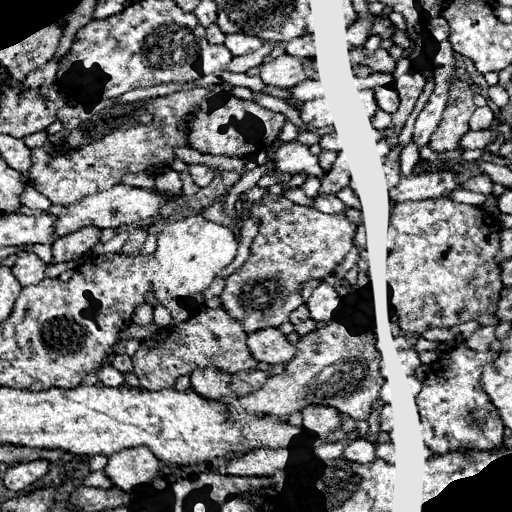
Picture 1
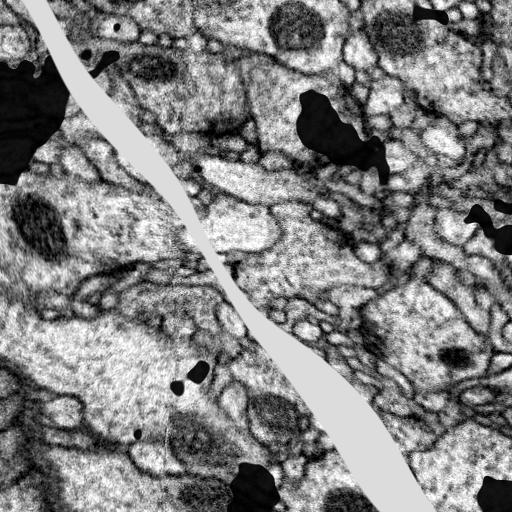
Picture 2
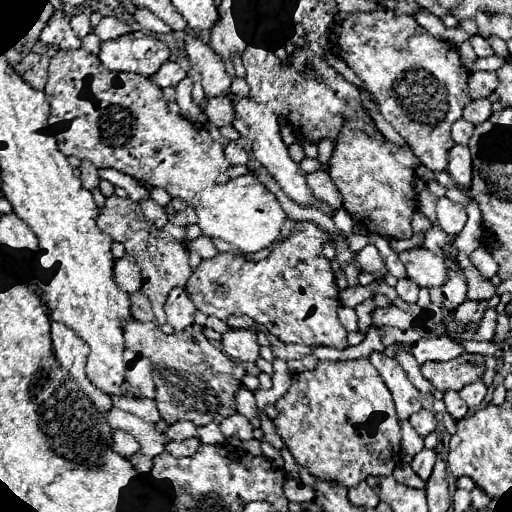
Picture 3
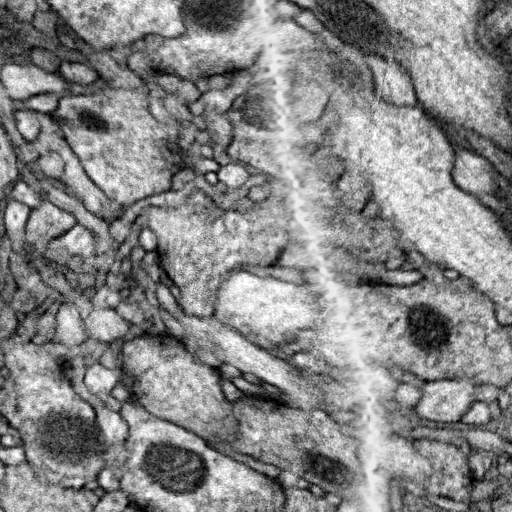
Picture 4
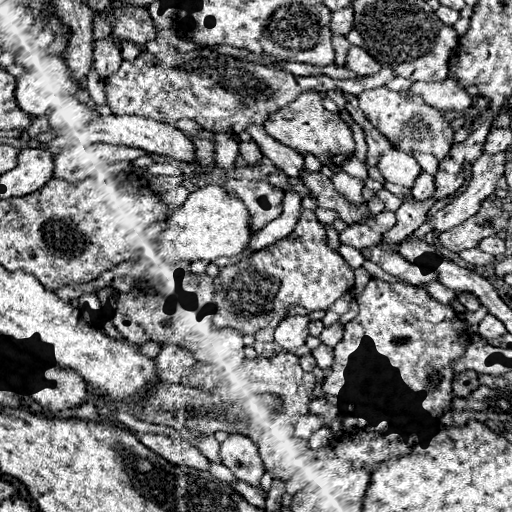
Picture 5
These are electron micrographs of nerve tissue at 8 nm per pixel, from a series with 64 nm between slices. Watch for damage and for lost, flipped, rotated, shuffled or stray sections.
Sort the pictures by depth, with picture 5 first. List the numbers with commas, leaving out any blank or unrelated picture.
5, 1, 3, 4, 2

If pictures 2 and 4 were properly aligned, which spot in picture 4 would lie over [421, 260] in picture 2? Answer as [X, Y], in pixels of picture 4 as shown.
[110, 221]

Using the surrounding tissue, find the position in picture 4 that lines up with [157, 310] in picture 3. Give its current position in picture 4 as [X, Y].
[314, 164]

